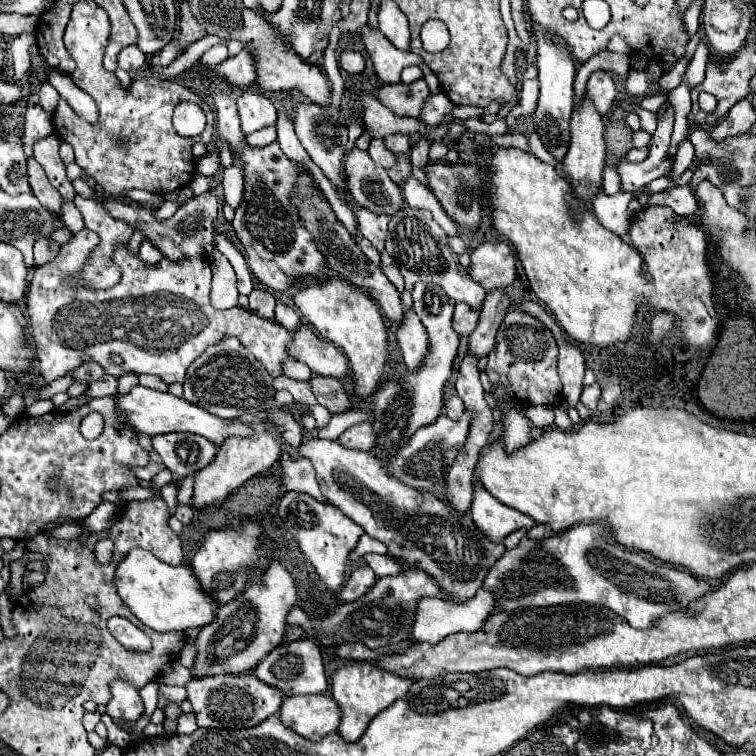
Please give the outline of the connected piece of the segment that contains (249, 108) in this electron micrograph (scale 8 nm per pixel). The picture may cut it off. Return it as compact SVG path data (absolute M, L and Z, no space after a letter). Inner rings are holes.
M245 90L237 98L237 106L239 106L239 116L241 116L241 128L245 134L271 126L277 118L271 100L259 92Z

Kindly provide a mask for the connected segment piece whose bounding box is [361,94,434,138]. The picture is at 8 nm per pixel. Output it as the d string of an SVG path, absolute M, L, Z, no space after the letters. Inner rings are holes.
M363 94L361 100L363 100L363 106L365 106L365 112L363 112L365 130L373 138L383 138L387 134L413 134L413 132L421 132L425 136L434 128L419 122L417 118L393 114L389 108L385 108L371 94Z

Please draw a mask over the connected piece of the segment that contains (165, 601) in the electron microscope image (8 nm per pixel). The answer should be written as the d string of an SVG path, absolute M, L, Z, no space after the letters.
M133 548L117 566L115 588L125 606L149 628L157 632L173 632L187 628L203 628L215 616L215 602L201 592L189 566L169 566L147 550Z

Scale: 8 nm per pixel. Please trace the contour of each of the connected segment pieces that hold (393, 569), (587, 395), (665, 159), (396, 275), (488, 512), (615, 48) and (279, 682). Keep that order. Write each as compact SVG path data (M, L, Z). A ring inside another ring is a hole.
M365 554L363 560L375 570L377 576L395 576L401 572L401 562L397 562L395 558L389 558L387 554L381 556L381 554Z
M591 384L591 386L585 386L583 388L583 394L581 394L581 402L589 408L589 410L595 410L597 408L597 402L599 402L599 394L601 394L601 388L599 384Z
M665 102L657 112L657 130L649 144L649 156L641 164L631 164L621 160L617 164L617 172L621 176L621 190L639 190L649 182L671 176L673 160L669 158L671 144L671 126L673 126L673 106Z
M381 252L381 270L383 270L383 274L393 282L393 286L395 286L399 292L403 292L403 288L405 288L403 276L401 276L395 260L393 260L387 252Z
M475 482L473 502L471 502L471 516L479 530L483 530L491 540L501 542L507 534L511 534L517 528L531 528L535 522L531 516L521 514L515 508L509 508L501 504L497 498L493 498L481 482Z
M615 34L615 36L611 38L611 42L609 42L607 50L611 50L611 52L623 52L623 54L627 52L627 56L631 54L631 48L629 48L627 40L625 40L623 36L619 36L619 34Z
M301 638L301 640L287 642L287 644L281 644L277 648L273 648L273 652L269 652L255 666L255 670L251 674L257 676L259 680L263 680L265 684L277 686L287 696L293 696L293 694L321 694L321 692L327 690L323 656L321 656L321 650L319 650L319 646L313 638Z

